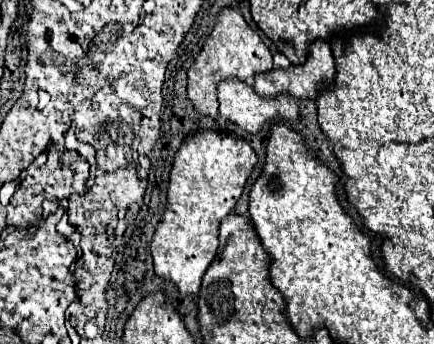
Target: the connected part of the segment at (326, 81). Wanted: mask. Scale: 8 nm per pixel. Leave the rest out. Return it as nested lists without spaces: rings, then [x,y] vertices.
[[[317,41],[311,47],[311,59],[307,59],[303,65],[291,65],[289,69],[271,69],[265,73],[255,75],[255,93],[263,97],[277,97],[281,93],[289,93],[293,99],[311,99],[317,97],[319,91],[331,87],[335,77],[335,59],[331,53],[331,47],[325,41]]]

